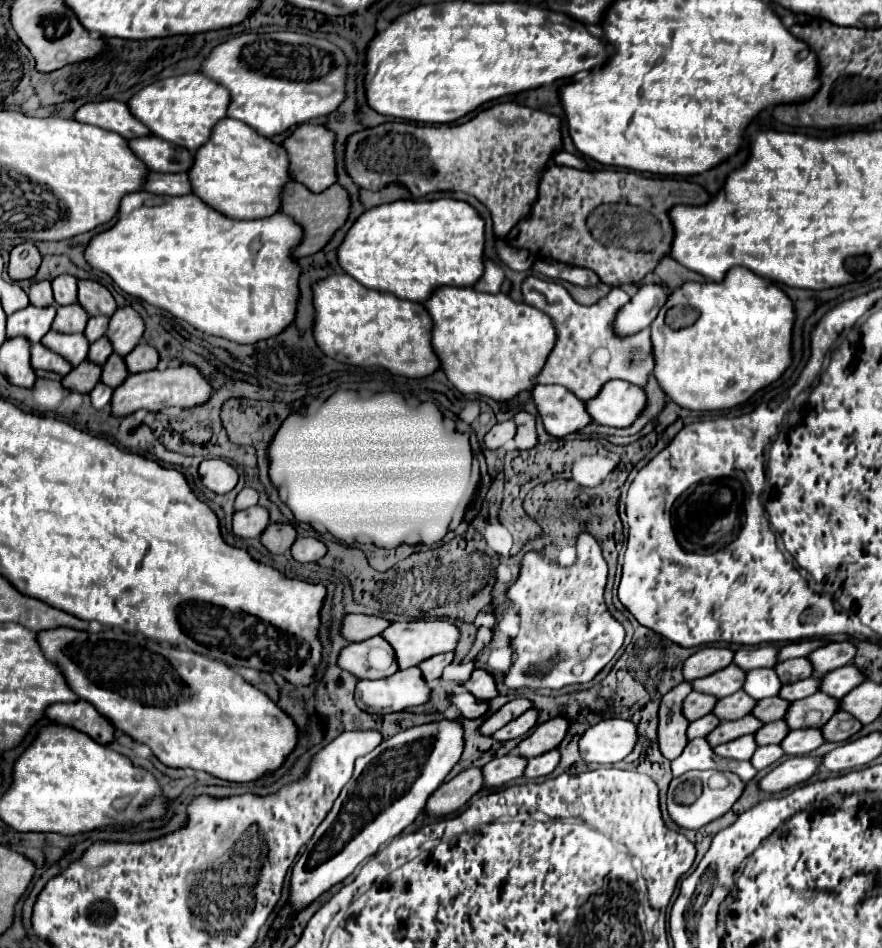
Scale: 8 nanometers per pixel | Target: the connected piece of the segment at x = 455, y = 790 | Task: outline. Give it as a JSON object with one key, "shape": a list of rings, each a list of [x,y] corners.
{"shape":[[[466,769],[456,775],[452,781],[442,783],[436,793],[428,799],[426,813],[430,815],[448,815],[458,811],[472,795],[484,787],[484,777],[480,769]]]}

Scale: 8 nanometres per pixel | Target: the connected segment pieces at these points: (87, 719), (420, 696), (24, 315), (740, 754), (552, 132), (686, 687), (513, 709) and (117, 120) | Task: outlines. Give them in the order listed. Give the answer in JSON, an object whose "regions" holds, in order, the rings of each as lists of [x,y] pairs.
{"regions":[[[[88,701],[50,705],[46,715],[48,715],[48,719],[52,719],[60,725],[80,729],[82,733],[90,735],[100,745],[108,745],[114,741],[114,725],[104,715],[100,715],[94,709],[94,705]]],[[[412,667],[378,681],[360,681],[356,685],[356,703],[364,711],[378,709],[378,713],[396,713],[428,703],[430,693],[432,689],[424,681],[422,671]]],[[[28,305],[8,317],[8,337],[22,335],[30,343],[40,343],[40,339],[52,327],[56,317],[56,307],[34,307]]],[[[742,735],[740,739],[734,739],[734,741],[728,741],[724,745],[714,747],[714,753],[722,755],[722,757],[728,757],[728,759],[750,761],[754,751],[756,751],[756,747],[758,747],[758,743],[756,743],[754,735]]],[[[498,103],[490,109],[480,111],[472,121],[462,123],[462,125],[414,125],[414,123],[406,123],[406,121],[390,121],[372,129],[364,129],[360,133],[354,133],[348,143],[346,143],[346,167],[350,177],[362,187],[362,189],[372,189],[372,191],[380,191],[390,183],[396,185],[404,185],[408,187],[408,191],[414,197],[424,197],[430,193],[438,193],[438,191],[464,191],[474,195],[476,199],[480,199],[484,205],[488,205],[490,213],[492,213],[492,221],[494,221],[494,231],[500,239],[504,239],[510,229],[520,221],[520,219],[528,219],[528,211],[532,211],[532,203],[536,203],[536,179],[548,169],[548,165],[552,163],[552,155],[556,155],[558,151],[562,151],[562,117],[546,113],[546,111],[538,111],[538,109],[530,109],[518,103]]],[[[684,681],[664,695],[660,703],[660,723],[658,723],[658,745],[666,759],[674,761],[686,747],[688,719],[682,713],[682,699],[692,691],[692,683]]],[[[524,697],[512,699],[512,701],[508,701],[500,711],[492,713],[492,715],[484,721],[484,725],[480,727],[480,733],[482,733],[482,735],[492,735],[494,731],[498,731],[500,727],[508,725],[512,719],[520,717],[524,711],[528,711],[528,709],[532,709],[532,707],[534,707],[534,703],[532,703],[530,699],[524,699]]],[[[100,101],[100,103],[86,103],[76,111],[76,119],[80,123],[96,125],[102,129],[110,129],[120,133],[126,139],[146,137],[150,135],[148,127],[138,123],[138,119],[128,111],[128,105],[122,101]]]]}

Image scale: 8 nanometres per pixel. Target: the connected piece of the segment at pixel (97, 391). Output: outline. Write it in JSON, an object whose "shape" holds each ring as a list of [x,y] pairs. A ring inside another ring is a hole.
{"shape":[[[98,383],[98,385],[94,387],[94,391],[90,393],[94,409],[104,409],[106,405],[110,405],[112,393],[114,393],[114,389],[112,389],[112,387],[108,387],[108,385],[104,385],[104,383]]]}

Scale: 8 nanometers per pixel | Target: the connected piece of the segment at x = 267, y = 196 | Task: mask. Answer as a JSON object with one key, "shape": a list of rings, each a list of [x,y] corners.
{"shape":[[[222,119],[206,145],[196,151],[190,169],[194,195],[234,219],[270,217],[280,211],[280,187],[290,181],[290,159],[282,145],[236,119]]]}

